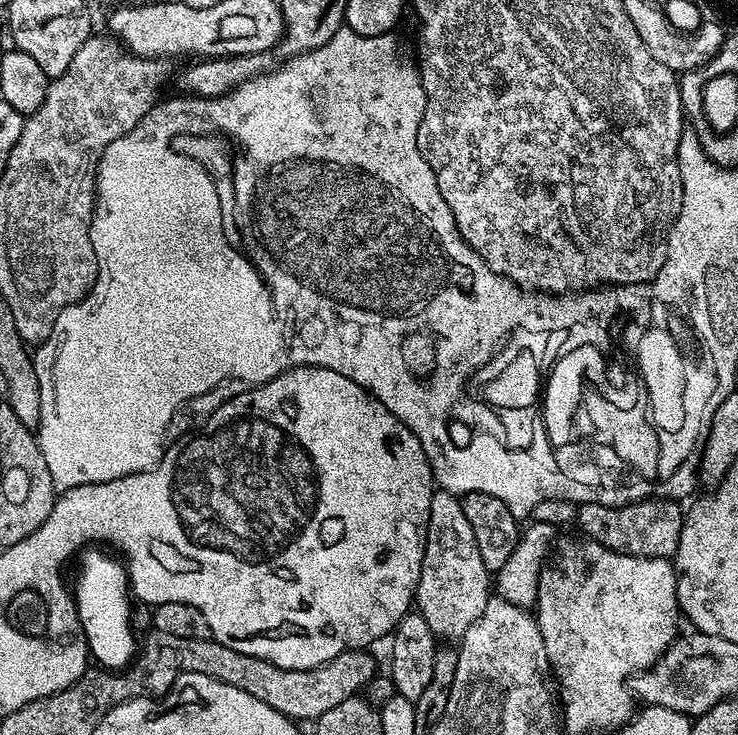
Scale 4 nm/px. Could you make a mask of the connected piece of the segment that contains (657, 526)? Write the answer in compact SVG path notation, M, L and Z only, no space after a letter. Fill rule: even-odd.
M653 498L636 500L618 506L602 506L601 504L579 505L575 523L585 537L596 540L615 552L631 556L645 556L667 560L675 557L678 550L678 538L682 538L682 526L686 515L685 509L679 508L676 500Z

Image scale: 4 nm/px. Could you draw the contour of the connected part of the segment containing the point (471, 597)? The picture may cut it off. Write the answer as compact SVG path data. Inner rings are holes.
M443 490L433 491L415 611L426 618L426 626L430 626L436 637L444 639L445 636L448 639L445 641L456 642L482 618L489 599L490 574L482 562L482 554L478 554L478 542L474 542L470 521L462 514L460 496Z

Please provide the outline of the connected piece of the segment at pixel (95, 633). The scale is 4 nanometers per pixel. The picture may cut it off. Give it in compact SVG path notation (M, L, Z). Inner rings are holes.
M90 548L81 555L76 586L72 588L73 599L87 638L89 655L95 661L105 659L105 669L122 670L132 662L138 650L138 638L131 622L130 581L125 565L118 558L117 561L98 550L102 551Z

